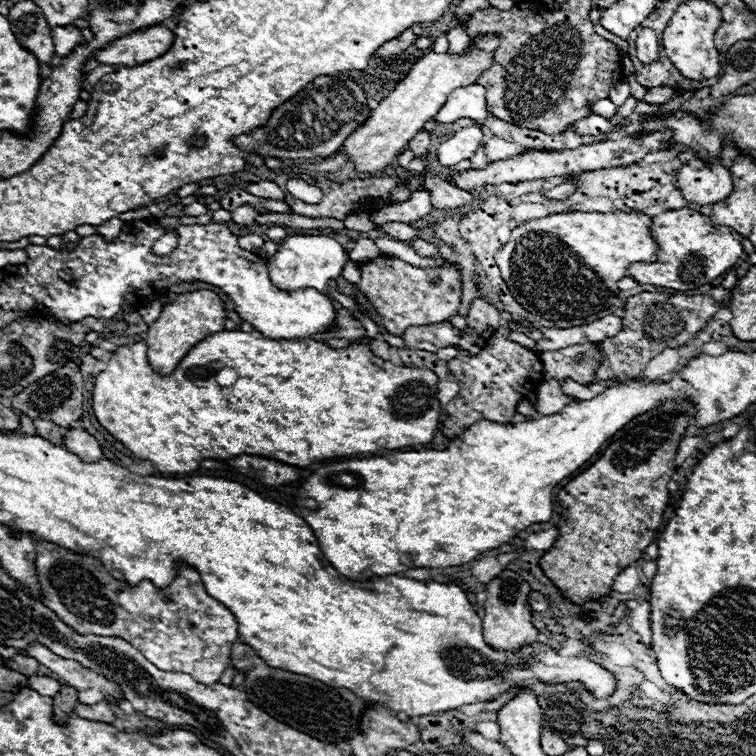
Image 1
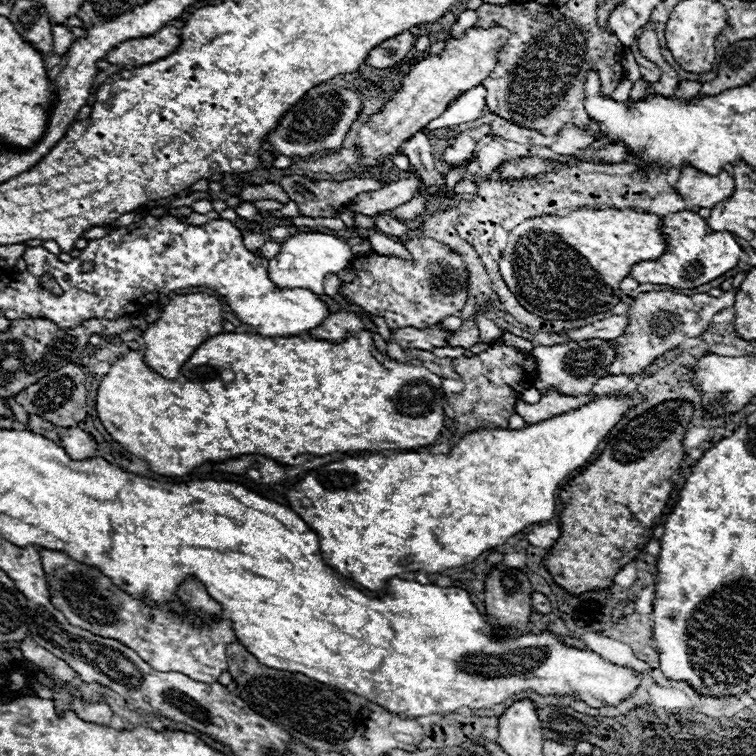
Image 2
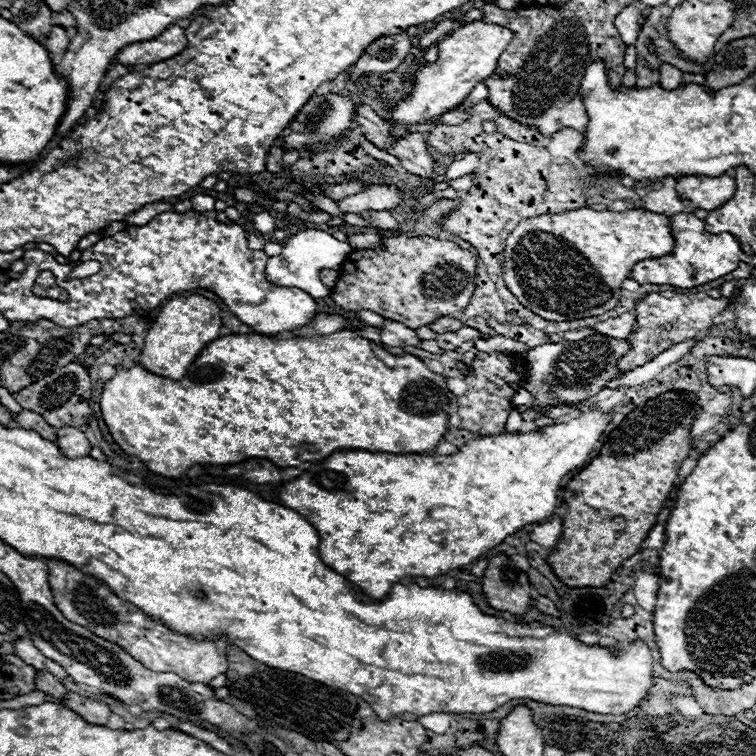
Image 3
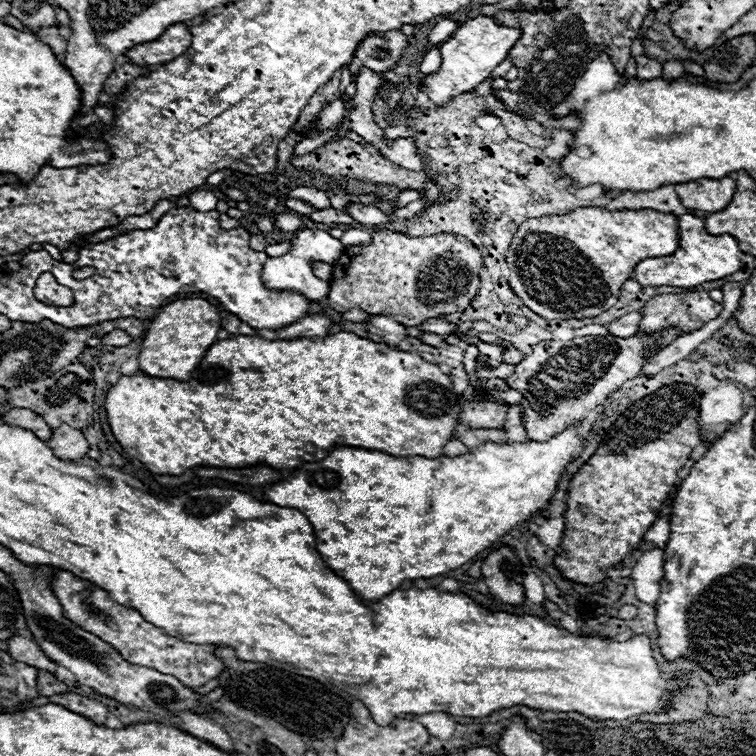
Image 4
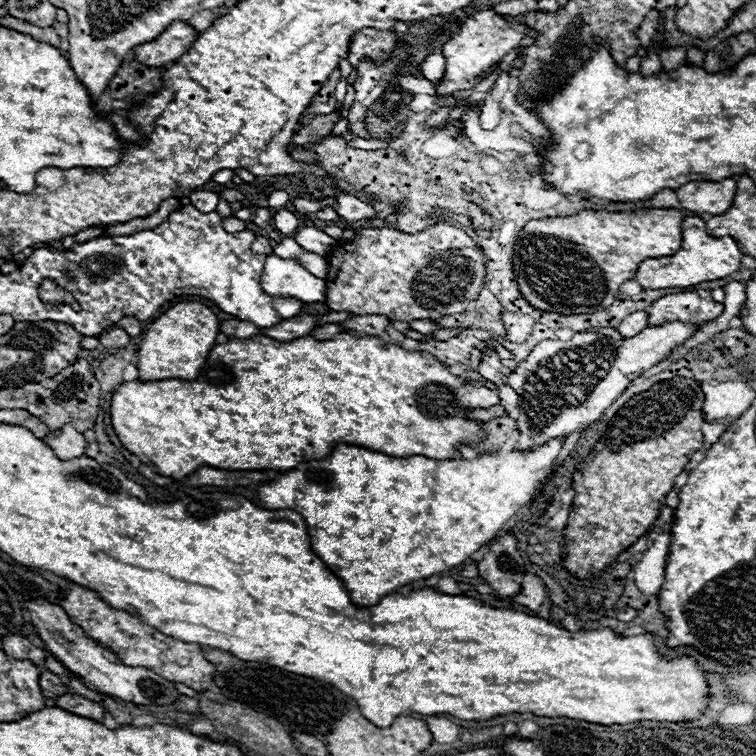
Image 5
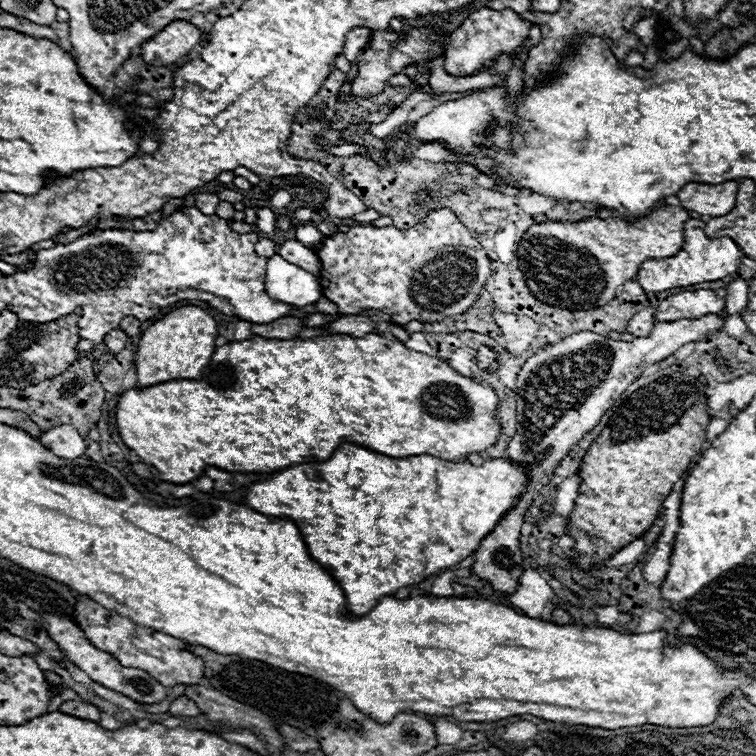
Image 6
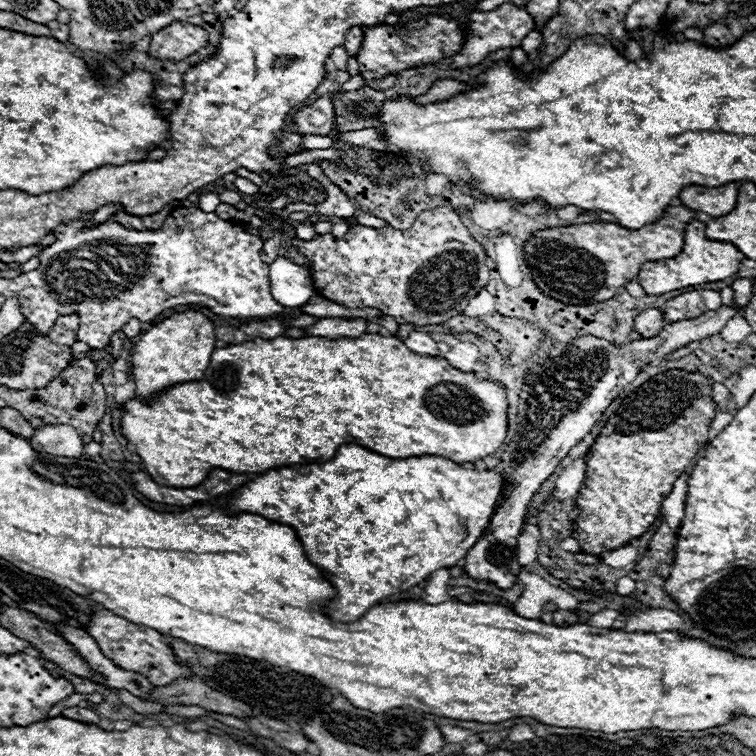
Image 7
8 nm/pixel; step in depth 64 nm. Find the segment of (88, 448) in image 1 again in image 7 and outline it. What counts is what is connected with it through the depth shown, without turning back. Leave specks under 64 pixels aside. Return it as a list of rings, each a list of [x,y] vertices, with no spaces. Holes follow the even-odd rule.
[[[58,424],[58,426],[44,426],[36,428],[36,434],[30,438],[30,444],[40,452],[48,452],[54,456],[64,456],[64,458],[78,458],[84,454],[84,442],[76,434],[72,426]]]

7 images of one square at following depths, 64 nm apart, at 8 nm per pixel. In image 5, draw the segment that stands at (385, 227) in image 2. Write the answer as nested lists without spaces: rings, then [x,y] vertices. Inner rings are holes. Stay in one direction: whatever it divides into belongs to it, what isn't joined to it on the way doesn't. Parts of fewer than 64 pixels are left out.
[[[340,192],[336,198],[338,198],[338,202],[336,202],[334,210],[336,210],[342,218],[346,218],[348,222],[358,222],[358,220],[372,220],[372,218],[376,218],[376,210],[374,210],[370,204],[358,200],[356,196],[350,196],[348,192]]]

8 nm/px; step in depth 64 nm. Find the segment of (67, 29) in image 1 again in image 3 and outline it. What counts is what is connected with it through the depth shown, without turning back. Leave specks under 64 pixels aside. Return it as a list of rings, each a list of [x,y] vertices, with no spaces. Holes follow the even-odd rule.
[[[52,26],[50,30],[50,38],[46,40],[46,48],[54,54],[64,54],[66,48],[70,44],[70,38],[66,34],[66,30],[62,26]]]

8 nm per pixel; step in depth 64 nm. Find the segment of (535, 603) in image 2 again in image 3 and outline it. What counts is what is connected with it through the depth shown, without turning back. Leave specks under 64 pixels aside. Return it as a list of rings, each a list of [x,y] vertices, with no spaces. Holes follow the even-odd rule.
[[[538,596],[534,606],[536,606],[540,612],[544,612],[544,614],[550,614],[550,616],[560,616],[558,608],[556,608],[556,606],[552,604],[552,600],[548,600],[546,596]]]

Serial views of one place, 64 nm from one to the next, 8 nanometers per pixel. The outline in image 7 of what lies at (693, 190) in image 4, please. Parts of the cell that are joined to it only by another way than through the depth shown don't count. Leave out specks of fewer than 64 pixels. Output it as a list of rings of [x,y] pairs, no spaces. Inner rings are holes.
[[[728,182],[724,186],[686,186],[682,188],[678,198],[686,208],[718,218],[732,212],[732,208],[736,206],[736,196],[738,184]]]

